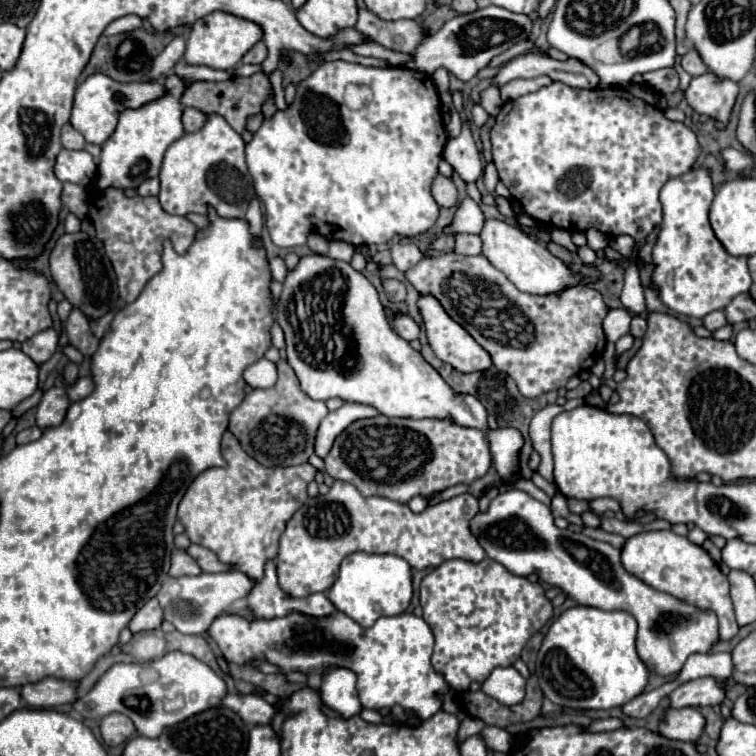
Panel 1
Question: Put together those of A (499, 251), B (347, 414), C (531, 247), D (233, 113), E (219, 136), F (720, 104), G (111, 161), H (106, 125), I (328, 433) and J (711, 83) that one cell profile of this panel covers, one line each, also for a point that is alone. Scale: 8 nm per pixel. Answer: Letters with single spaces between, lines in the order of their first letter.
A C
B I
D
E
F J
G
H

